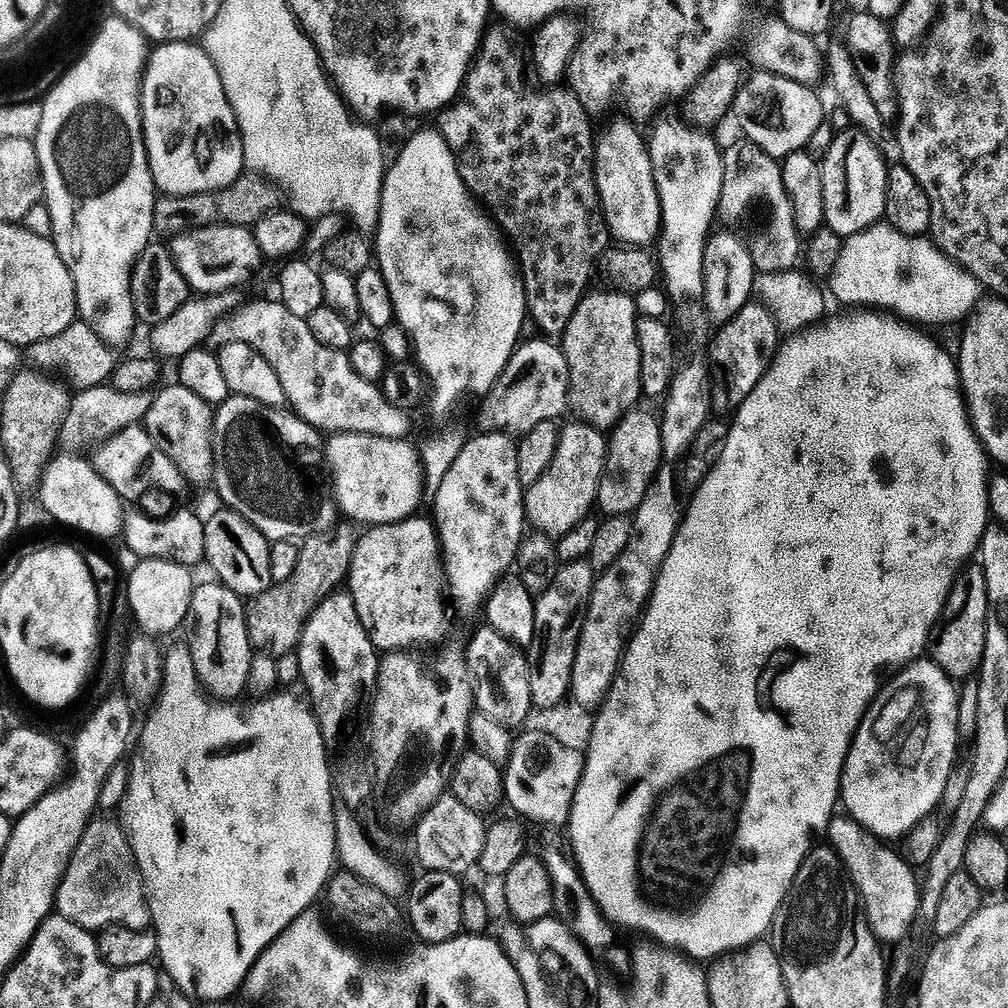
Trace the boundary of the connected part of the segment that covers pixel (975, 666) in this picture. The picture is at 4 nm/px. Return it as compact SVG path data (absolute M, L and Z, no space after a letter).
M972 562L961 571L952 583L952 593L944 606L944 615L936 625L930 641L930 659L953 682L961 682L967 676L975 677L984 662L986 634L988 633L988 583L984 565Z

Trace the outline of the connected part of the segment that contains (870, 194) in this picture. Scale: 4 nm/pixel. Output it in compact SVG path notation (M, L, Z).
M844 130L822 157L824 222L839 238L847 238L885 219L888 169L876 144L864 132Z

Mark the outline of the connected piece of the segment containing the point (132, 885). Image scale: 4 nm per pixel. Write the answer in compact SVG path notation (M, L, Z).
M93 819L82 834L78 846L64 875L60 877L60 886L56 889L55 911L64 920L74 922L77 929L96 934L106 928L122 927L130 930L148 930L153 927L152 911L148 908L148 894L144 891L144 879L140 877L140 868L132 859L132 850L128 847L128 839L119 819Z

